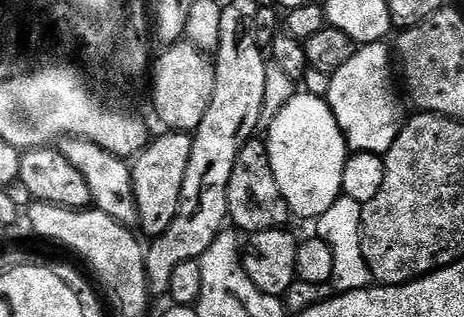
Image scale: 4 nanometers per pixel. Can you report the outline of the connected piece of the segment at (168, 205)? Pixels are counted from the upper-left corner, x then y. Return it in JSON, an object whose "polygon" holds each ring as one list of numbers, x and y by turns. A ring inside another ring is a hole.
{"polygon":[[169,130,163,133,159,140,151,139,132,164,132,186,138,211,137,227,142,228,141,235,146,238,164,234,164,230,172,226,180,206,180,190,184,186,188,158,192,154,192,139,187,133]]}

